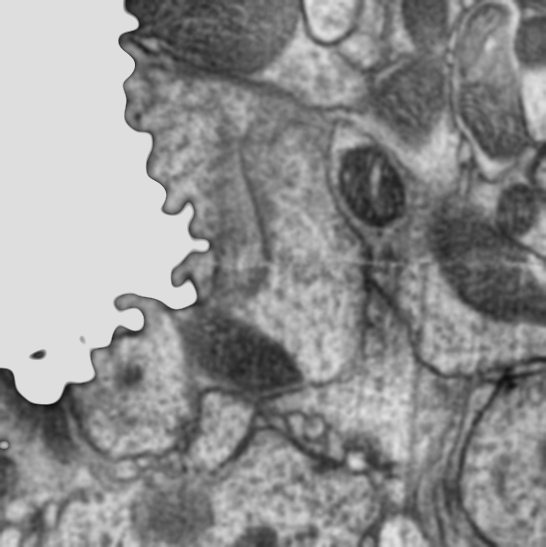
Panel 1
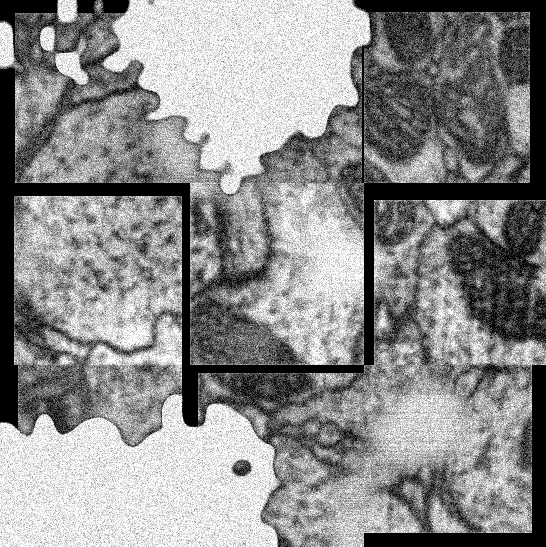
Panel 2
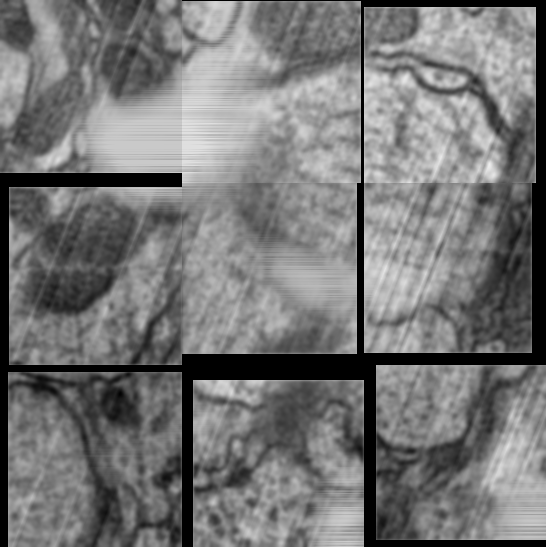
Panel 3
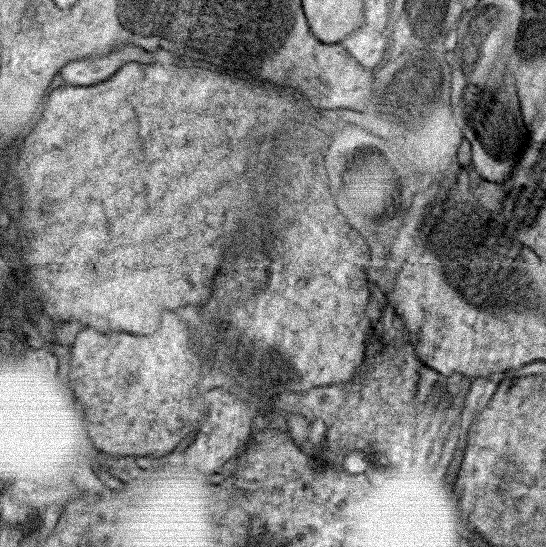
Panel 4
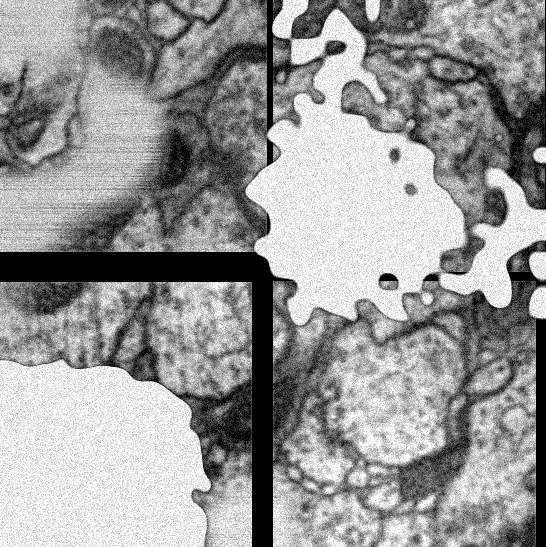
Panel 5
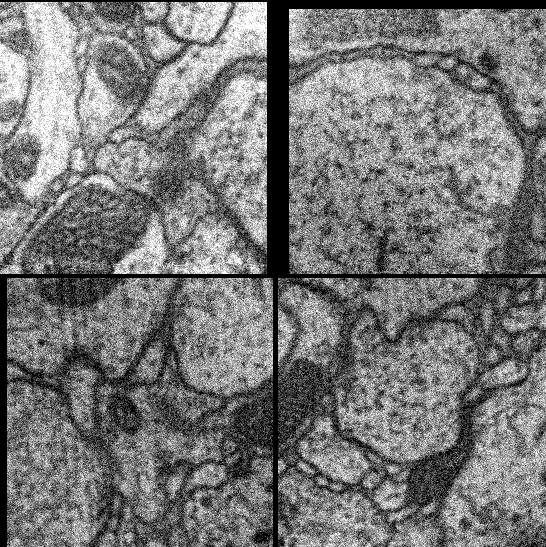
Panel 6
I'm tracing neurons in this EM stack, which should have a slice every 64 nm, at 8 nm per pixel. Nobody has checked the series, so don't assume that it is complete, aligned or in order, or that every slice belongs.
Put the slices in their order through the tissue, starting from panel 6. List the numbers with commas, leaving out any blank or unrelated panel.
6, 5, 3, 4, 1, 2

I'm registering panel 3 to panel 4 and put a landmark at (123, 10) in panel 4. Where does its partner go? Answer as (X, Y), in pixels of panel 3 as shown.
(411, 16)

